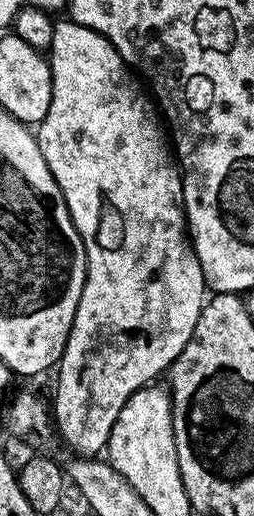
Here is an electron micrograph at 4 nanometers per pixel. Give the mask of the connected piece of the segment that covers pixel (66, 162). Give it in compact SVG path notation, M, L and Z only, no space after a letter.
M63 18L54 25L52 42L48 51L50 62L50 77L52 78L52 102L48 106L48 114L44 114L42 123L37 125L36 139L40 146L40 154L44 154L44 162L48 162L48 170L52 178L62 191L64 202L70 211L72 222L84 242L86 251L86 281L84 290L80 294L80 302L76 306L76 318L72 322L72 330L68 334L68 342L62 351L62 359L56 365L58 372L58 389L52 400L52 420L55 425L66 428L66 444L74 451L78 458L94 458L105 449L110 441L112 426L116 426L116 418L120 418L120 410L132 398L134 392L147 387L158 375L169 369L170 364L187 346L188 340L200 318L204 301L208 296L206 279L194 252L193 243L188 239L186 214L182 202L182 173L175 157L172 155L171 145L168 143L167 133L164 131L163 121L152 103L151 97L144 91L143 85L134 81L135 73L131 71L122 56L114 49L114 43L107 36L101 36L96 30L88 26L80 26L75 20Z

